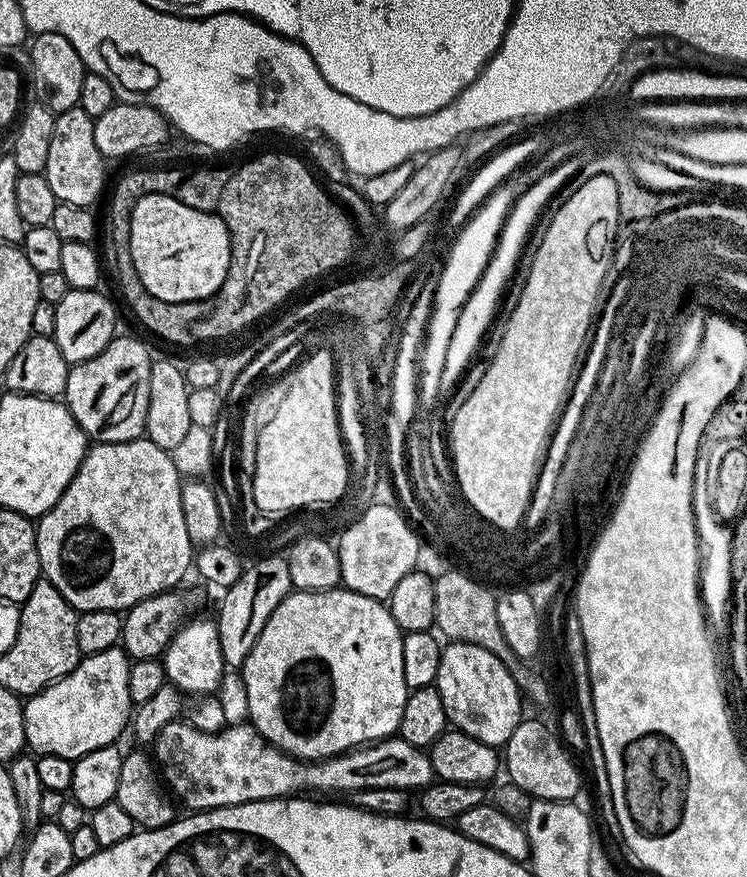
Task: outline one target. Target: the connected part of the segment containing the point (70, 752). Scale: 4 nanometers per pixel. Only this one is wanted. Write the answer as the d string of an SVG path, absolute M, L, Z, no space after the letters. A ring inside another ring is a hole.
M120 646L102 650L102 654L83 657L75 670L60 680L55 680L53 684L47 684L41 692L27 697L23 706L24 742L33 753L41 756L58 754L58 758L75 762L90 754L90 750L116 744L119 736L129 727L130 717L134 712L130 698L130 657Z

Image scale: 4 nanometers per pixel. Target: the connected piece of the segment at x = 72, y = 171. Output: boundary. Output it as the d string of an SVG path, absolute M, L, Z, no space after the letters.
M79 106L56 113L54 138L50 138L50 154L46 157L43 175L50 182L57 201L83 208L92 208L104 192L106 158L94 143L94 118Z

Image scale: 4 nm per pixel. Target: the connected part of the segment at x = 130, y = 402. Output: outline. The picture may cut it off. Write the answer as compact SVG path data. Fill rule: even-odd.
M120 334L94 358L69 367L62 400L67 404L70 414L76 419L80 429L88 435L89 441L101 444L118 442L129 444L131 440L141 439L145 435L146 410L150 406L150 370L153 359L153 353L148 353L148 348L142 341Z

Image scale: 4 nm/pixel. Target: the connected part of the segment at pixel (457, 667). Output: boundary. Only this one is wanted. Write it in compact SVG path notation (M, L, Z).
M445 643L440 654L434 686L438 694L442 694L442 706L446 706L449 725L467 736L478 738L483 744L507 744L510 734L514 734L520 724L521 690L499 658L482 646Z

